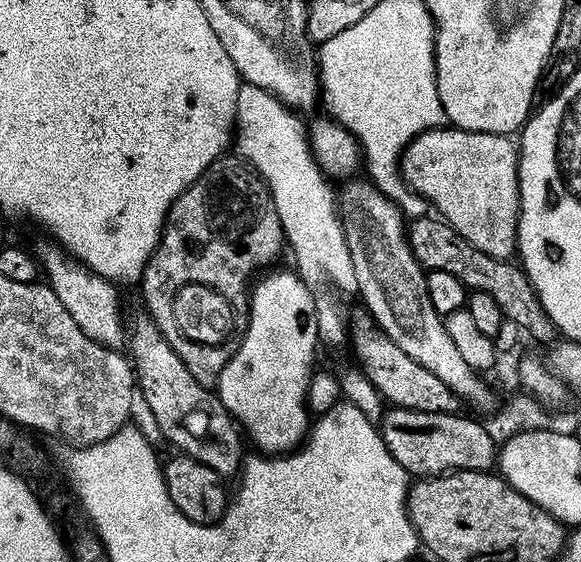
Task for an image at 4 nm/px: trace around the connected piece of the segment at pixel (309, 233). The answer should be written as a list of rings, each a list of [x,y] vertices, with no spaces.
[[[241,83],[236,103],[234,148],[267,184],[284,227],[287,247],[296,255],[295,271],[314,298],[320,344],[340,348],[350,340],[350,324],[340,313],[340,300],[332,283],[353,283],[338,200],[310,147],[306,124],[265,88]]]

